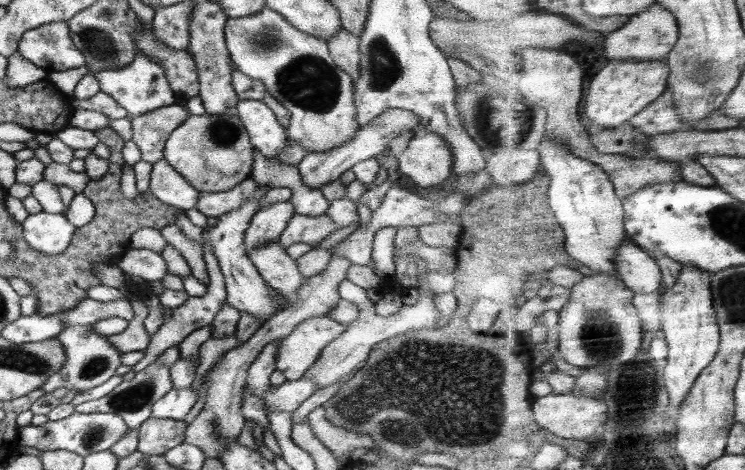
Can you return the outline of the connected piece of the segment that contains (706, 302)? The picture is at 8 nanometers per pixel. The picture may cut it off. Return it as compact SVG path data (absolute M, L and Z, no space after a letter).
M682 264L678 282L663 293L662 310L664 310L664 332L669 340L669 358L668 365L663 372L665 384L670 394L670 407L672 411L679 410L689 398L690 391L693 390L700 375L713 363L721 351L721 325L719 324L714 293L713 293L713 275L712 271L701 269L696 265Z

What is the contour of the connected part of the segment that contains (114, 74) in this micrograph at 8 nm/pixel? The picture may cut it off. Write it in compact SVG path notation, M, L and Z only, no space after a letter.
M138 52L131 63L122 68L90 73L98 79L100 91L112 96L122 108L127 110L128 118L140 116L151 110L178 102L177 96L172 92L170 83L165 77L165 70L155 58L144 56L141 52Z

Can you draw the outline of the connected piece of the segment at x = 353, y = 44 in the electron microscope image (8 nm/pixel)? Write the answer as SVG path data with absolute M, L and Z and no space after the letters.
M343 28L335 32L333 38L328 40L327 43L329 53L338 68L347 72L354 82L359 77L359 37Z

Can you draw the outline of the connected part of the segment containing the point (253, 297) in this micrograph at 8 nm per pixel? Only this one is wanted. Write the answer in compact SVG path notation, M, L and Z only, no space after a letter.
M258 185L258 191L254 192L254 197L246 201L242 209L230 211L220 217L215 226L206 226L202 232L202 240L206 240L212 246L212 252L216 256L216 263L225 278L225 287L227 290L227 299L225 304L236 308L239 312L246 312L250 316L258 319L268 320L276 313L274 301L271 297L271 290L266 281L260 276L254 263L250 261L249 256L244 249L244 234L250 226L252 216L260 209L260 200L264 198L266 191L272 187L268 185Z

